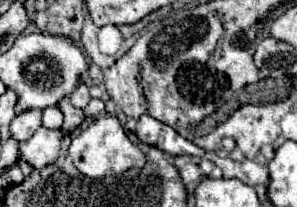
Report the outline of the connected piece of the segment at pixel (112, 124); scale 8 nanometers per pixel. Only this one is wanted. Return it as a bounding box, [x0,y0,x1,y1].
[69,114,145,178]

